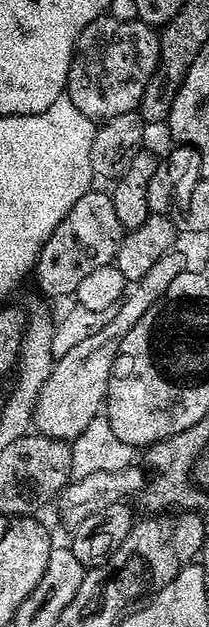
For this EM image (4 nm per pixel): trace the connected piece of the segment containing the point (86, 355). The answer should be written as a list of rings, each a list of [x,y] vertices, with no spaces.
[[[176,248],[161,256],[145,276],[130,287],[123,301],[116,307],[113,319],[96,335],[89,336],[74,348],[69,348],[65,356],[55,359],[55,367],[49,372],[49,379],[45,380],[45,386],[41,388],[41,396],[37,396],[34,408],[32,425],[38,433],[62,442],[71,442],[72,439],[81,436],[89,422],[101,414],[105,406],[113,360],[120,350],[121,342],[138,320],[141,320],[141,316],[165,294],[169,284],[187,270],[188,253],[181,250]]]

